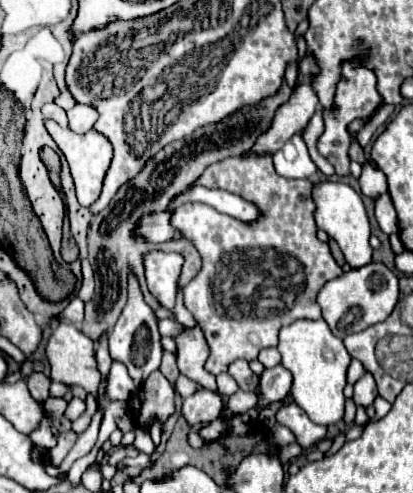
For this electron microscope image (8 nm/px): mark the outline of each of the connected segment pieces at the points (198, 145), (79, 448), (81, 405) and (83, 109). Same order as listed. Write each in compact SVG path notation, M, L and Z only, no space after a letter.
M283 83L281 89L277 91L277 95L263 99L259 103L259 107L245 107L245 109L237 111L235 115L223 119L217 125L201 127L191 137L185 137L181 141L167 145L163 151L159 151L151 159L151 163L147 163L143 167L143 171L133 181L127 181L125 185L119 187L119 191L111 199L109 207L103 209L101 213L97 213L93 217L93 221L89 223L89 261L95 271L95 295L91 301L85 303L85 317L81 323L81 333L85 333L91 339L97 339L101 333L113 329L117 317L121 315L121 311L127 303L127 285L129 285L131 273L135 273L135 277L139 279L139 287L141 287L145 301L153 309L159 307L157 301L149 295L149 291L145 287L143 263L141 263L141 255L145 251L151 251L151 249L177 251L177 253L185 255L185 261L187 261L185 271L189 267L191 267L193 275L199 271L201 257L199 257L197 249L193 245L189 245L185 239L183 241L179 239L179 241L165 241L165 243L149 243L149 241L143 241L141 237L135 237L135 225L139 223L139 217L143 217L143 213L155 213L155 209L165 209L167 201L171 201L171 197L175 193L181 193L193 179L197 179L207 165L223 161L227 157L237 157L243 151L247 151L253 145L255 137L269 127L275 109L281 103L285 103L289 99L289 95L291 95L291 89Z
M97 407L97 411L95 411L95 415L93 415L93 419L91 419L91 425L79 435L79 439L77 439L77 443L75 443L75 447L67 453L67 457L65 457L65 461L57 467L59 469L59 473L67 473L69 471L69 467L71 467L71 463L73 461L77 461L79 457L83 457L83 455L87 455L93 447L95 447L95 443L97 443L97 431L99 431L99 423L101 423L101 409Z
M73 397L73 399L69 401L69 405L67 405L67 419L69 419L69 421L77 421L83 413L85 413L85 401Z
M75 105L73 109L67 111L67 117L71 131L87 133L97 121L97 111L91 105Z

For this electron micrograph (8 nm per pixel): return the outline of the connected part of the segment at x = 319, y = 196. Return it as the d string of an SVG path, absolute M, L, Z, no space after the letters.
M325 181L325 183L315 183L313 187L313 201L317 205L315 211L315 219L317 219L317 227L327 231L329 237L333 237L337 241L337 245L341 247L345 261L351 267L361 267L371 263L371 245L369 245L369 219L361 201L361 195L357 195L355 189L351 189L345 183L335 183L335 181Z

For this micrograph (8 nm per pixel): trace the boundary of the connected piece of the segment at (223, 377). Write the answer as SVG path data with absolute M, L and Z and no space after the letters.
M219 373L219 375L217 375L217 389L219 389L225 397L229 397L229 395L233 395L239 387L237 387L237 381L235 381L229 373Z

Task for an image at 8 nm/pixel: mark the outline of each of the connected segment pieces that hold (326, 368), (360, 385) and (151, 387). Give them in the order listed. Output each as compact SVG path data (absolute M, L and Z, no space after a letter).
M323 319L317 321L295 321L279 331L279 345L281 365L291 371L293 385L291 397L293 401L309 415L311 421L321 425L331 425L343 419L343 387L347 383L347 367L349 367L349 353L339 337L335 337Z
M365 373L357 383L355 383L355 391L353 391L353 401L357 407L369 407L373 405L377 397L377 387L375 381L371 377L371 373Z
M153 371L147 377L145 387L137 391L129 405L139 425L147 427L153 415L163 423L173 413L173 385L161 375L161 371Z

